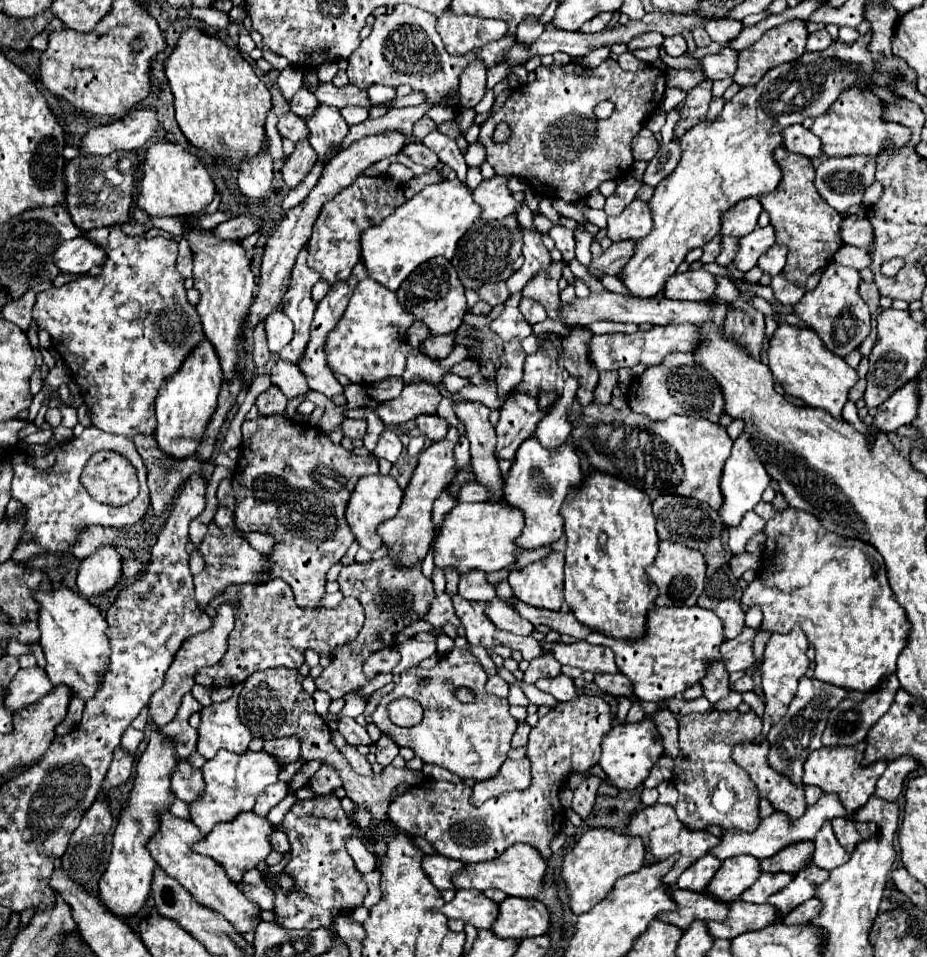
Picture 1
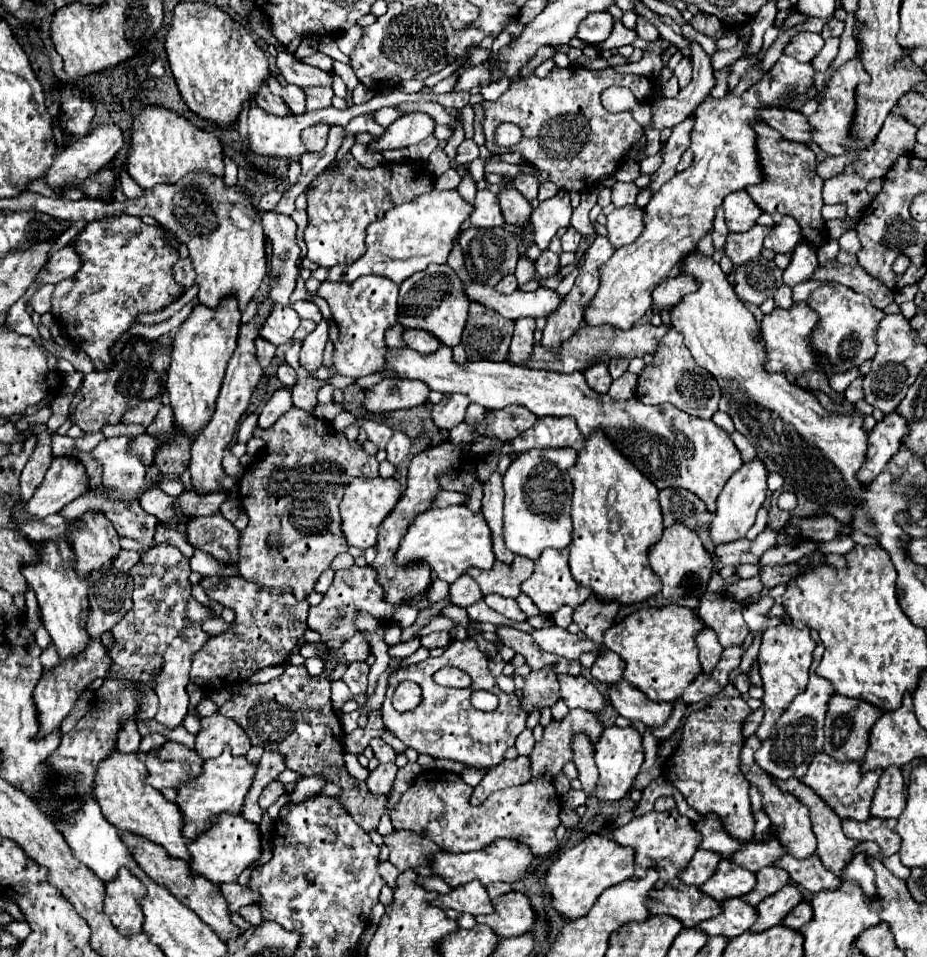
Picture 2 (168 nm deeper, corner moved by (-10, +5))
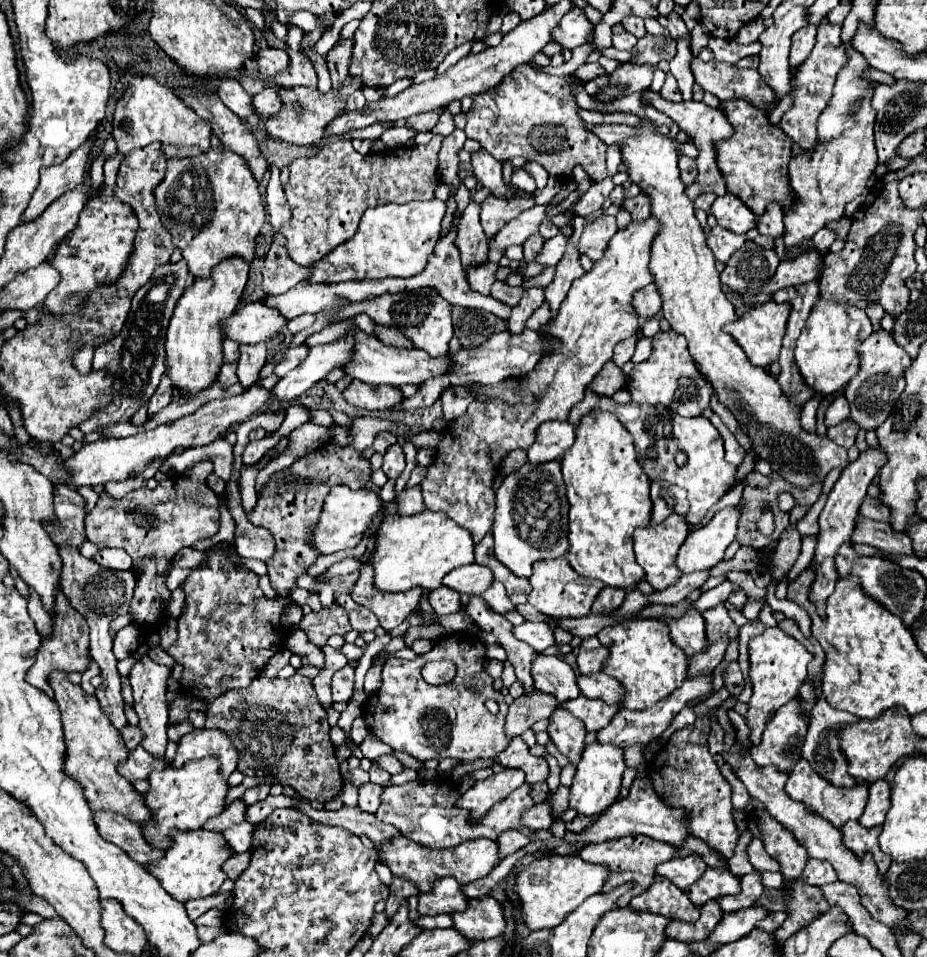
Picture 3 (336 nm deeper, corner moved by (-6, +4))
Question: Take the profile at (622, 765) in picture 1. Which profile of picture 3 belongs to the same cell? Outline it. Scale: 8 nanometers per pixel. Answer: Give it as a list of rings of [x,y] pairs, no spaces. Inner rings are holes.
[[[598,742],[586,746],[584,752],[582,752],[582,758],[580,758],[580,762],[576,766],[574,782],[570,786],[568,806],[574,808],[582,816],[600,814],[602,810],[606,810],[608,806],[612,806],[618,800],[624,770],[626,770],[626,764],[622,760],[622,750],[618,750],[616,746],[610,746],[610,744],[602,746]]]

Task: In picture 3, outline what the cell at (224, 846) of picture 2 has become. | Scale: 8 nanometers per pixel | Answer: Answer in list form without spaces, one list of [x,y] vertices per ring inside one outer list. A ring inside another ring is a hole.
[[[174,830],[172,834],[172,846],[166,850],[166,854],[160,860],[148,862],[146,870],[160,880],[164,890],[170,892],[170,896],[178,902],[188,902],[196,898],[210,896],[220,888],[220,884],[226,880],[226,874],[220,870],[220,866],[232,856],[232,850],[228,848],[222,832],[208,832],[208,830],[194,830],[194,832],[180,832]]]

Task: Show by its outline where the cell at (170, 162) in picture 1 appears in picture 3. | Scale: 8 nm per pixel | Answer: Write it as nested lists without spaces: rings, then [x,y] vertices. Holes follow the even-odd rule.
[[[134,76],[122,98],[116,102],[112,136],[118,144],[118,152],[122,152],[124,156],[130,150],[140,148],[140,144],[150,142],[162,142],[162,152],[168,160],[196,156],[208,150],[210,134],[210,124],[198,118],[198,114],[194,114],[194,110],[190,110],[188,106],[182,106],[182,102],[178,102],[178,96],[170,88],[156,82],[152,76]]]

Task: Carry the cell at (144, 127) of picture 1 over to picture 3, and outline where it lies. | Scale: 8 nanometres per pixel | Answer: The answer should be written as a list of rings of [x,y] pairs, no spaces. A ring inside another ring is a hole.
[[[88,140],[76,152],[72,152],[62,164],[40,170],[40,184],[34,190],[30,204],[22,214],[24,222],[36,220],[58,196],[62,196],[66,190],[72,190],[84,180],[90,146],[92,146],[92,140]]]

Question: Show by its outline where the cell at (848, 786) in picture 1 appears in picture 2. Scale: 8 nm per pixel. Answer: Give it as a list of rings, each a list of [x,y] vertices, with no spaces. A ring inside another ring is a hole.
[[[818,753],[818,757],[814,757],[814,761],[810,763],[806,777],[802,777],[802,783],[812,787],[816,791],[816,795],[826,799],[826,803],[834,809],[834,813],[840,819],[848,817],[848,819],[866,821],[870,817],[870,805],[872,805],[874,793],[878,789],[878,781],[882,777],[882,769],[862,773],[860,765],[862,765],[862,761],[840,763],[840,761],[834,761],[834,757],[826,755],[826,753]]]

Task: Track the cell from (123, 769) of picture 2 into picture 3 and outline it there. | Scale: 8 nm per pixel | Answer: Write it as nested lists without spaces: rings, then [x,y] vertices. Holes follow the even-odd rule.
[[[64,672],[48,674],[48,682],[54,690],[54,700],[62,712],[62,726],[64,726],[64,742],[66,742],[66,762],[64,772],[74,778],[90,804],[92,810],[114,810],[118,814],[126,814],[132,822],[140,824],[148,820],[150,812],[144,808],[142,794],[138,794],[132,784],[116,772],[118,762],[128,756],[128,750],[106,714],[102,714],[98,706],[98,698],[88,696],[80,686],[72,684]]]

